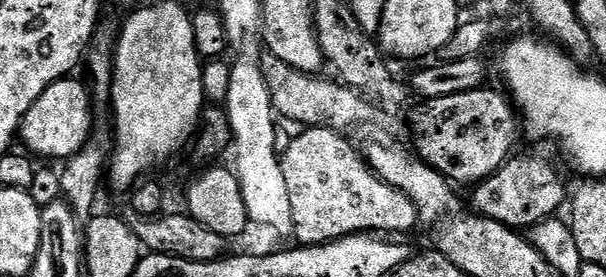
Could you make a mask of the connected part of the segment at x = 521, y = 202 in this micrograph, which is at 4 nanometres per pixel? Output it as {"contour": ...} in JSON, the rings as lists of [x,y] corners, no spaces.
{"contour":[[[510,156],[499,171],[472,190],[473,205],[482,217],[489,217],[514,231],[525,231],[552,218],[561,204],[566,204],[565,185],[557,169],[545,157]]]}

